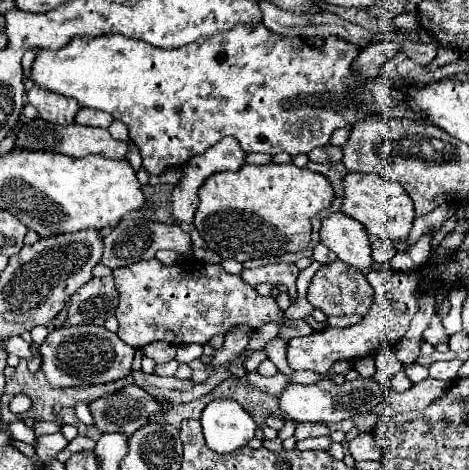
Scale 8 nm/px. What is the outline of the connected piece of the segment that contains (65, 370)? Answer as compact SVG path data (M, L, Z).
M100 325L54 329L40 345L40 355L42 355L42 371L52 387L110 383L126 377L132 371L134 361L134 349L126 345L116 333Z

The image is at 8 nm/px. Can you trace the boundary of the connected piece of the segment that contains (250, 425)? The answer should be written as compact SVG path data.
M216 399L208 403L200 417L206 445L216 453L232 453L254 437L256 423L250 413L234 399Z

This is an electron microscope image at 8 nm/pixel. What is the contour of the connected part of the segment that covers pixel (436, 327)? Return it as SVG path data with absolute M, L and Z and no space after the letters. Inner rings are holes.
M432 315L430 325L422 335L422 341L430 343L430 345L438 345L438 343L448 342L448 339L449 336L445 333L444 327L442 327L442 319L438 315Z

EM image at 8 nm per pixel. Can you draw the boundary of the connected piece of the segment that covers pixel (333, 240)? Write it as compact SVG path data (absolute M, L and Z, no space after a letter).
M332 213L330 217L324 217L320 239L328 249L338 255L340 261L358 267L364 273L370 271L370 239L364 227L354 219L346 217L344 213Z

